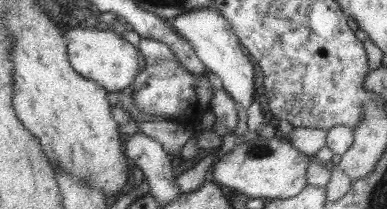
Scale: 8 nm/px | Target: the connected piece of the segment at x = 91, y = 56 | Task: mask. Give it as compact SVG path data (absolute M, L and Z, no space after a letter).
M75 26L64 33L65 48L69 65L77 75L85 80L97 83L108 92L121 91L129 88L133 78L139 72L139 56L133 45L123 40L114 31L102 31L94 28Z

